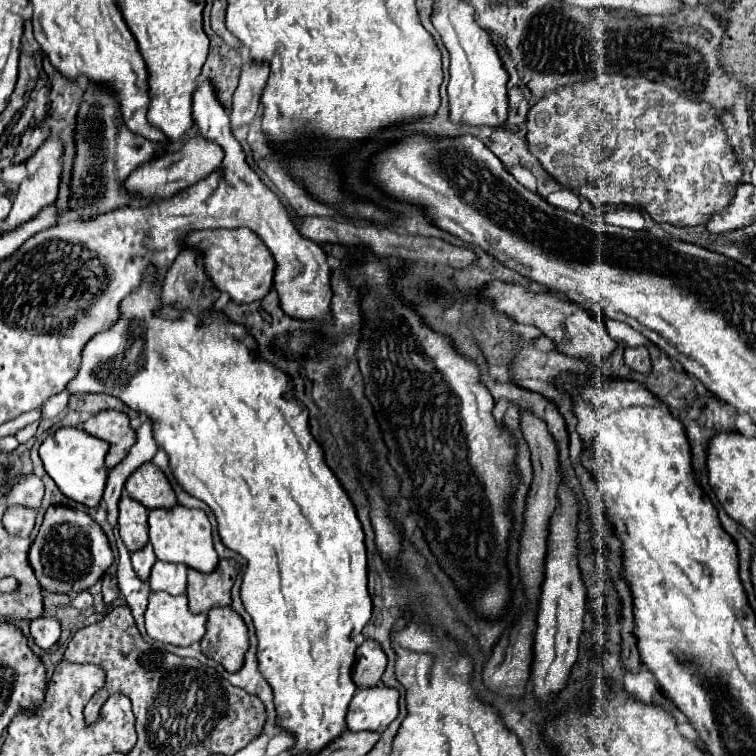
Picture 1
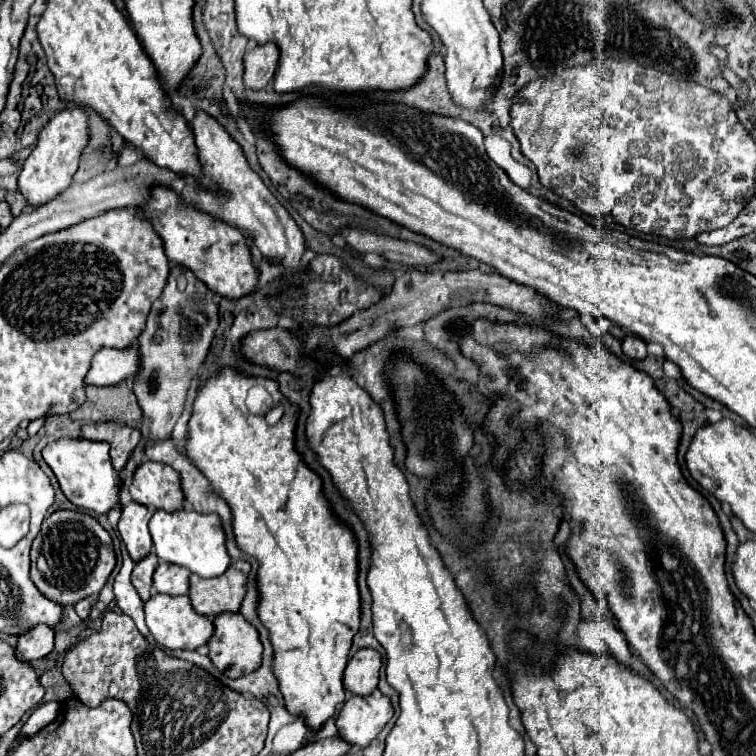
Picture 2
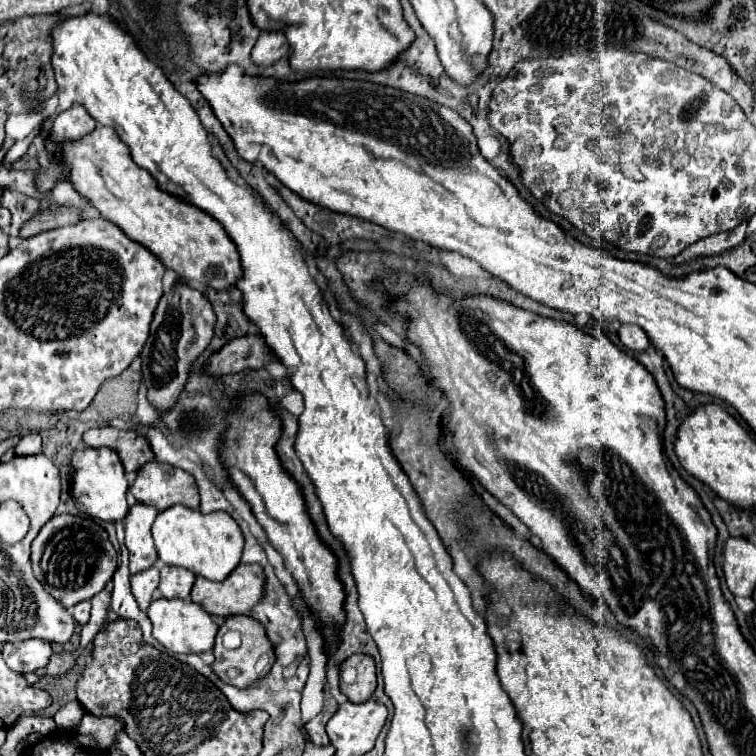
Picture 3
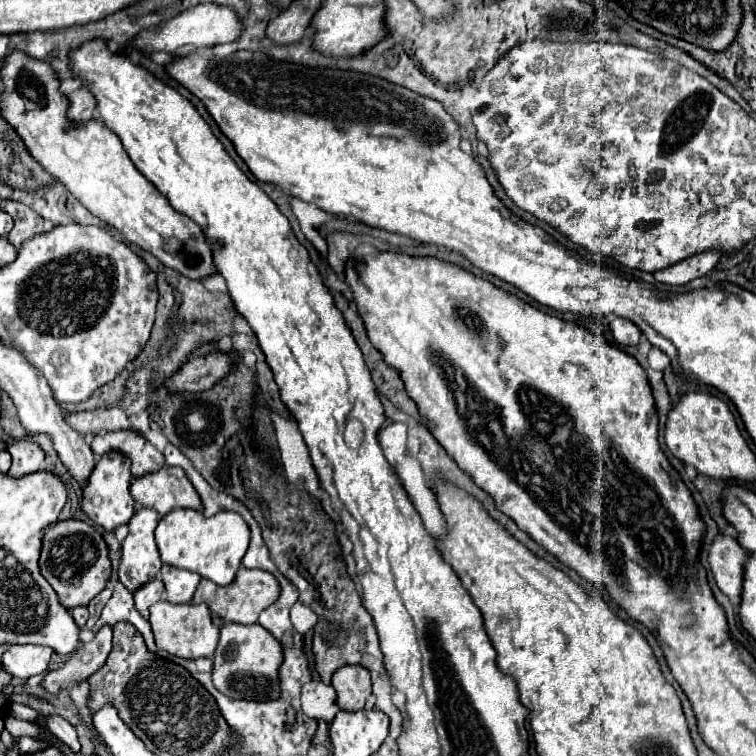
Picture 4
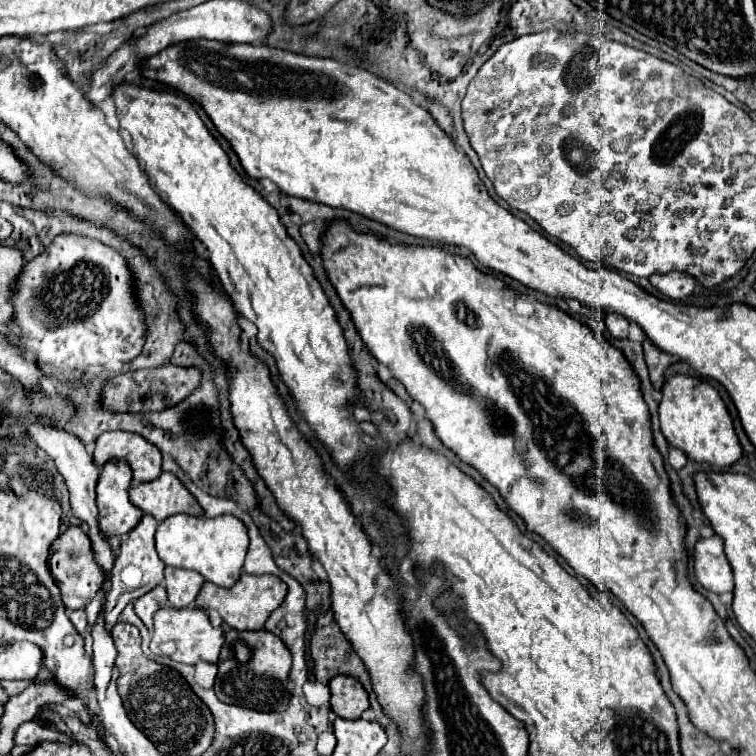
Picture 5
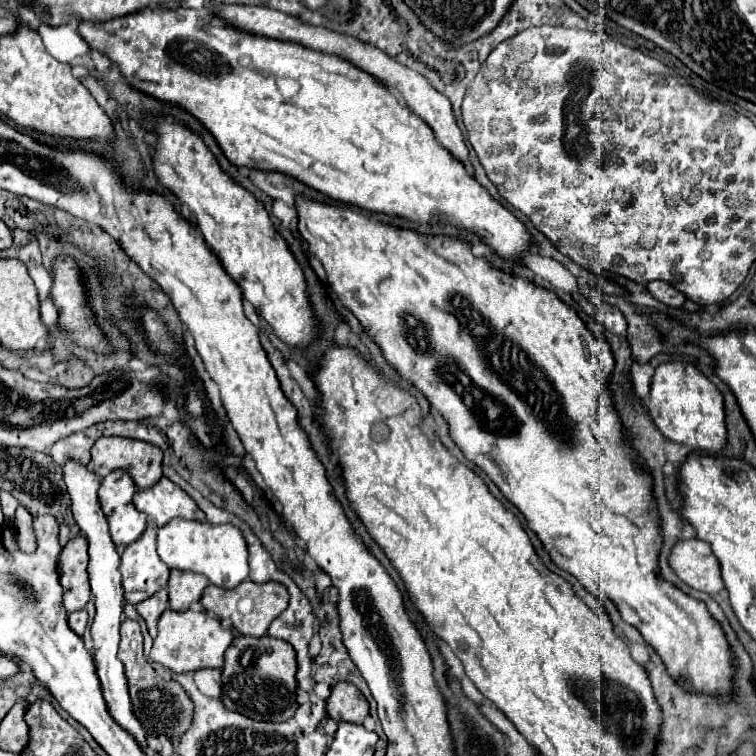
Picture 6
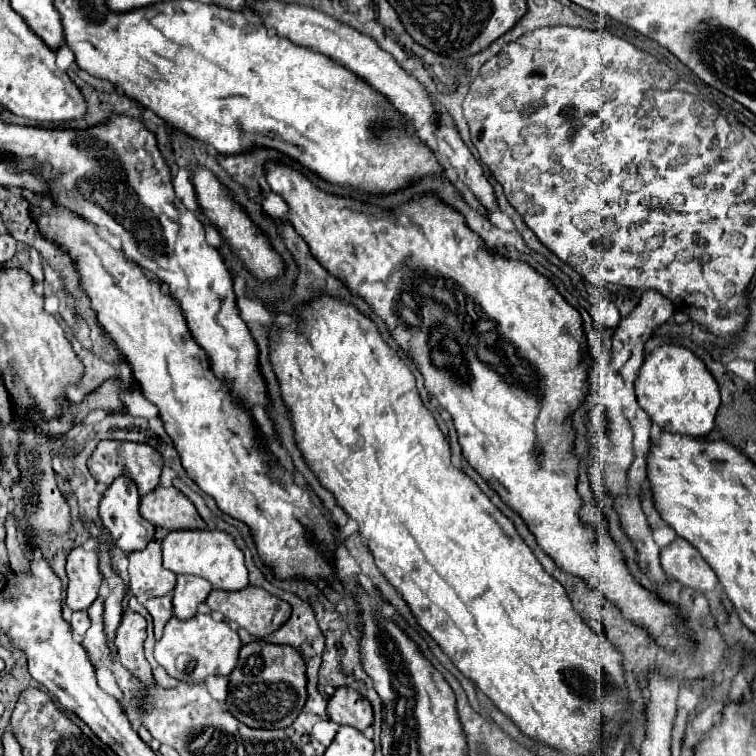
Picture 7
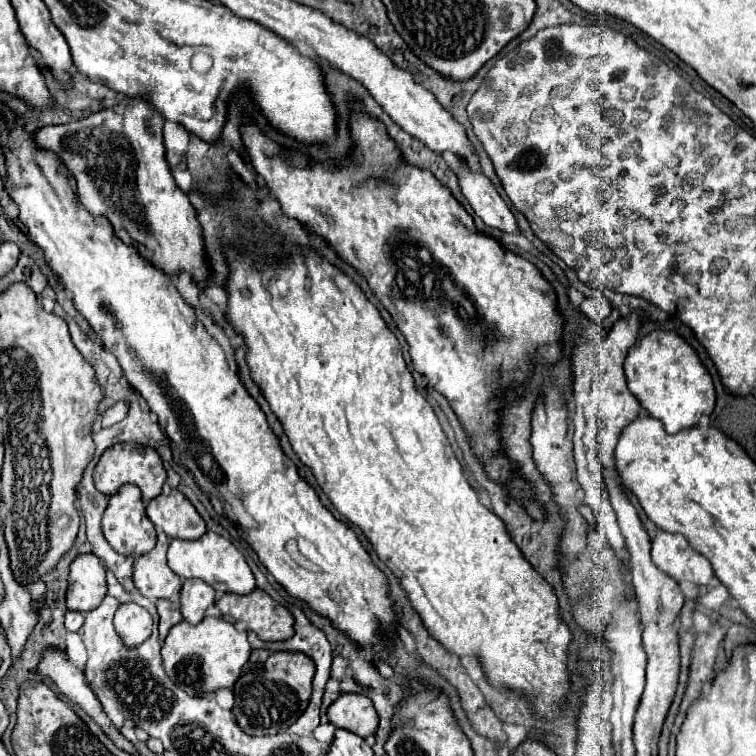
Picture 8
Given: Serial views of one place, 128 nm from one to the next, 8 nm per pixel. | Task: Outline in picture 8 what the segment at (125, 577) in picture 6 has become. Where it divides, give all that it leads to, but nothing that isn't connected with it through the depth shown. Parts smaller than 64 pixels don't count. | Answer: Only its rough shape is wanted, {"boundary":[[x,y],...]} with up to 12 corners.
{"boundary":[[170,538],[134,560],[134,584],[148,600],[172,598],[182,580],[166,564]]}

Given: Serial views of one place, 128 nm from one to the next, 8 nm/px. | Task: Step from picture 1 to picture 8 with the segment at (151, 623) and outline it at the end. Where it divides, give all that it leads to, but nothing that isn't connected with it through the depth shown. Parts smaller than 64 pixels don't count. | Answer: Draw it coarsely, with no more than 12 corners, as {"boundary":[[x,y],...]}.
{"boundary":[[206,616],[182,620],[162,644],[166,674],[202,696],[232,688],[246,632]]}

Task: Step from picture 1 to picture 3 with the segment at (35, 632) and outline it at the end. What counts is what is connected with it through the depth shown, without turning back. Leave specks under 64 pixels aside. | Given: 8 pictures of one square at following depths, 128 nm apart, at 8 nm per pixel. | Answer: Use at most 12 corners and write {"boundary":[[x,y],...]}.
{"boundary":[[48,640],[6,644],[2,656],[16,672],[34,672],[48,664]]}

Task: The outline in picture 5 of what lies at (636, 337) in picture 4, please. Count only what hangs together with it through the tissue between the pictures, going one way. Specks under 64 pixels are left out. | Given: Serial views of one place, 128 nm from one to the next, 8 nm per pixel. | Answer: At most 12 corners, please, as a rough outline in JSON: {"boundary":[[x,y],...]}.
{"boundary":[[606,314],[608,332],[614,338],[628,336],[628,322],[620,314]]}

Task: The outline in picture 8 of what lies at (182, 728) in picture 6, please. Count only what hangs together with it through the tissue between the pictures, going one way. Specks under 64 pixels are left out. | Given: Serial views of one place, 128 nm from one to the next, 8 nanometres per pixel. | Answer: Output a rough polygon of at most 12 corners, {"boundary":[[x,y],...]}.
{"boundary":[[120,604],[114,626],[126,648],[152,634],[152,616]]}

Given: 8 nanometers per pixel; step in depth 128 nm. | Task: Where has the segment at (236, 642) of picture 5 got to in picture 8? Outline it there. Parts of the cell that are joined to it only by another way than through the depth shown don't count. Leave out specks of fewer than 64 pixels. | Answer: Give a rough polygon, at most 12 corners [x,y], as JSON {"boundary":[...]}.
{"boundary":[[252,650],[234,684],[246,734],[278,734],[306,710],[314,662]]}

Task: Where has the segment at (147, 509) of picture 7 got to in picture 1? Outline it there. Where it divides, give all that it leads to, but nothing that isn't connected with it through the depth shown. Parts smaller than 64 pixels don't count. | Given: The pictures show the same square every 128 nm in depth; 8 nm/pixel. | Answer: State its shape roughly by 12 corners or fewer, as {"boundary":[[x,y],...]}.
{"boundary":[[146,462],[126,492],[146,508],[170,508],[176,494],[160,468]]}

